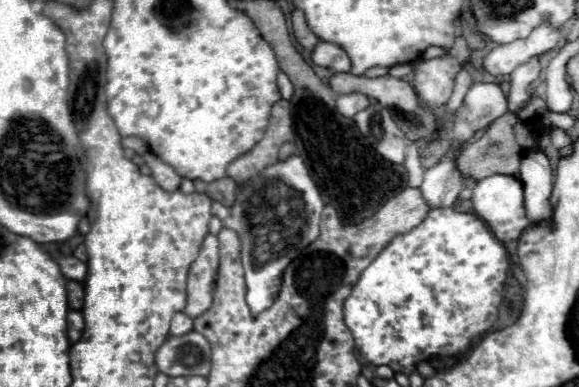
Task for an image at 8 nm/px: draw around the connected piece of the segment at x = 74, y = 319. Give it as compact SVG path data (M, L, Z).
M71 309L69 315L67 315L67 323L69 323L69 339L71 339L71 343L75 343L83 333L83 315L81 315L81 311Z

